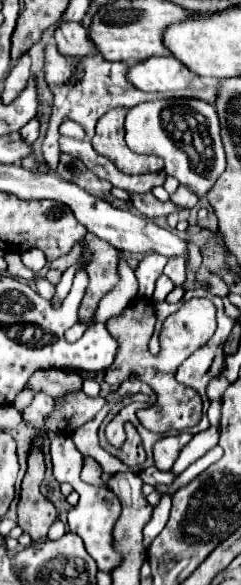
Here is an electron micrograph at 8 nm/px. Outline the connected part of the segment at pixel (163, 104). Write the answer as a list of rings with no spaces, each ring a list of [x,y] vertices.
[[[163,98],[141,102],[127,112],[127,146],[137,154],[155,154],[165,160],[165,172],[181,184],[189,184],[205,196],[225,170],[225,152],[219,138],[219,118],[215,108],[199,98]]]

